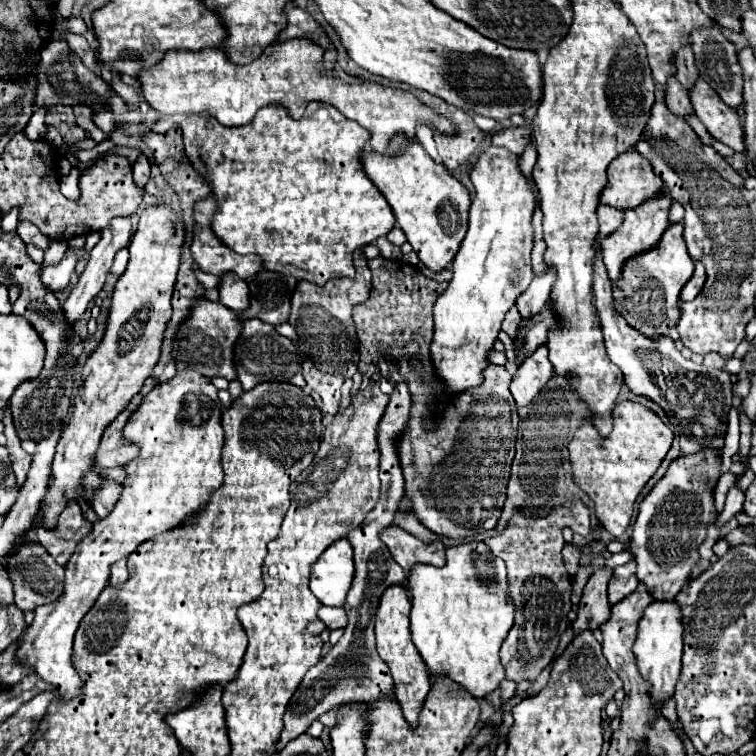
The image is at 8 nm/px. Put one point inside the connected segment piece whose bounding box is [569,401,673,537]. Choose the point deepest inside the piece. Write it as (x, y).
(613, 471)

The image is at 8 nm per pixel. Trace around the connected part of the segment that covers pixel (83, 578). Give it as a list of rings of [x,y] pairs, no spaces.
[[[179,371],[175,377],[167,381],[159,381],[149,393],[143,395],[139,409],[131,415],[129,423],[123,429],[123,435],[129,443],[141,449],[139,457],[125,465],[127,479],[123,481],[121,499],[115,505],[113,513],[105,519],[97,519],[91,533],[79,543],[79,551],[71,555],[65,567],[65,593],[53,605],[41,605],[35,609],[33,625],[21,637],[21,649],[17,659],[31,667],[41,679],[53,683],[57,695],[63,699],[73,699],[81,691],[81,679],[71,665],[73,655],[73,635],[85,617],[85,613],[95,605],[99,593],[109,583],[111,565],[123,557],[129,557],[143,541],[185,525],[191,517],[199,515],[207,503],[209,495],[223,483],[223,469],[221,469],[221,449],[223,449],[223,431],[221,431],[221,401],[217,397],[217,389],[211,379],[205,379],[199,371]]]

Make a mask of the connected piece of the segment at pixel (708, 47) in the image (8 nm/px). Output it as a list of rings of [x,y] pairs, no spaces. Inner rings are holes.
[[[717,25],[693,31],[691,41],[693,41],[695,61],[697,61],[697,67],[701,71],[701,79],[705,79],[717,91],[717,95],[721,97],[721,101],[725,105],[729,105],[731,109],[737,109],[743,103],[743,95],[741,95],[741,91],[743,91],[743,71],[741,71],[741,65],[737,63],[737,55],[735,55],[733,45],[725,39],[725,35],[719,31]]]

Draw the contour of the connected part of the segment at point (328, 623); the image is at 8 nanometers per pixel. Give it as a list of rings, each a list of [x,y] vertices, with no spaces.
[[[321,607],[319,613],[317,613],[317,617],[325,623],[325,627],[329,631],[341,629],[347,623],[347,615],[345,615],[345,611],[341,607],[331,607],[331,609],[329,607]]]

